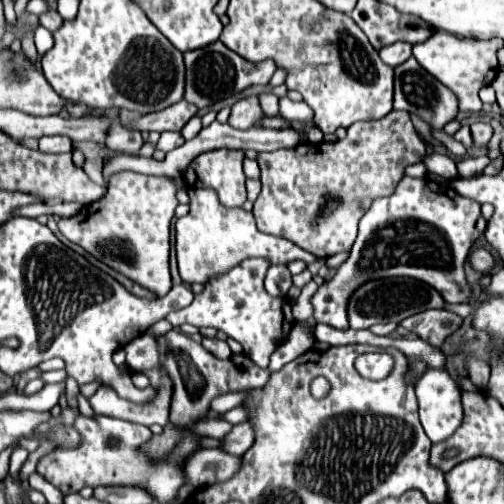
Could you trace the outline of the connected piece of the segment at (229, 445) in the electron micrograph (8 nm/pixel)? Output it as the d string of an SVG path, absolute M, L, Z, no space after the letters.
M242 422L238 426L234 426L224 438L222 438L222 446L220 450L224 450L226 454L234 454L234 456L242 456L254 442L254 430L250 422Z

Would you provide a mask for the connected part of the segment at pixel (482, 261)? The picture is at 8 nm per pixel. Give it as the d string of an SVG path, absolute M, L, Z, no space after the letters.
M476 248L476 250L472 250L472 254L468 256L468 262L470 262L470 266L472 266L476 272L480 272L480 274L492 274L492 268L494 268L494 264L496 264L494 256L492 256L486 248Z

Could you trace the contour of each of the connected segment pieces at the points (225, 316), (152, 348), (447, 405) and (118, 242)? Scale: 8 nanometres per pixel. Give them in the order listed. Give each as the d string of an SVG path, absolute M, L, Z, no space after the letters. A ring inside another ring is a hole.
M250 258L222 274L220 278L212 278L204 286L204 292L194 298L188 308L170 312L166 318L178 328L182 322L192 322L194 326L210 326L222 330L226 336L238 340L244 352L258 364L260 368L268 368L270 354L288 338L294 325L290 312L290 302L284 302L286 296L270 296L264 288L264 276L270 268L270 262L264 258Z
M142 334L140 338L134 338L128 346L124 346L126 366L132 372L144 372L160 366L160 353L154 342L156 340L152 336Z
M448 368L428 370L416 382L420 422L432 444L446 440L462 422L460 388L448 374Z
M124 170L112 175L108 192L104 198L100 198L100 202L84 206L72 218L60 218L58 228L70 242L82 246L94 258L128 276L132 282L152 290L156 298L162 298L172 288L168 256L170 222L176 206L178 200L174 180Z

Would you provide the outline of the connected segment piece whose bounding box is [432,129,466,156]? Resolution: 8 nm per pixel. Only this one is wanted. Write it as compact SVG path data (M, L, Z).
M432 129L433 137L444 145L453 155L464 156L465 147L457 142L452 136L447 135L443 130Z

